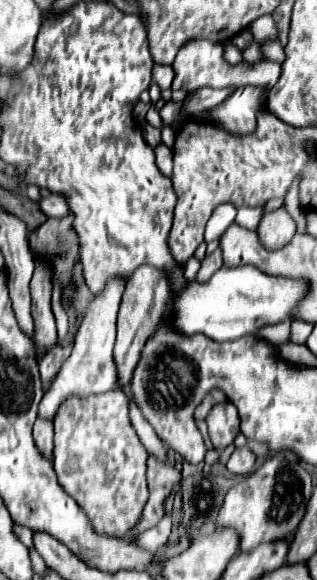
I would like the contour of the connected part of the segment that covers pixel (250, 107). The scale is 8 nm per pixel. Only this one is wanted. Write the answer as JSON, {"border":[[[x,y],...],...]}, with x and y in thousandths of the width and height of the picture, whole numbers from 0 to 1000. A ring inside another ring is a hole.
{"border":[[[748,150],[703,178],[672,184],[659,198],[703,212],[722,229],[767,233],[804,226],[804,195],[830,167],[823,150]]]}

